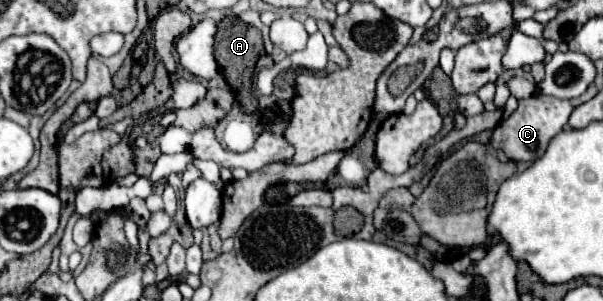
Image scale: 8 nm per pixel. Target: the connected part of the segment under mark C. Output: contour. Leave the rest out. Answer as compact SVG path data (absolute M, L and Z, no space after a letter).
M531 95L527 99L519 99L519 107L517 111L507 119L503 121L501 125L495 127L495 133L493 133L493 141L489 147L501 147L505 151L505 155L513 161L537 161L545 151L547 151L547 145L549 141L559 133L563 131L563 127L567 125L571 113L575 107L579 107L579 99L569 99L569 101L563 101L563 99L551 99L551 97L545 97L545 95Z

